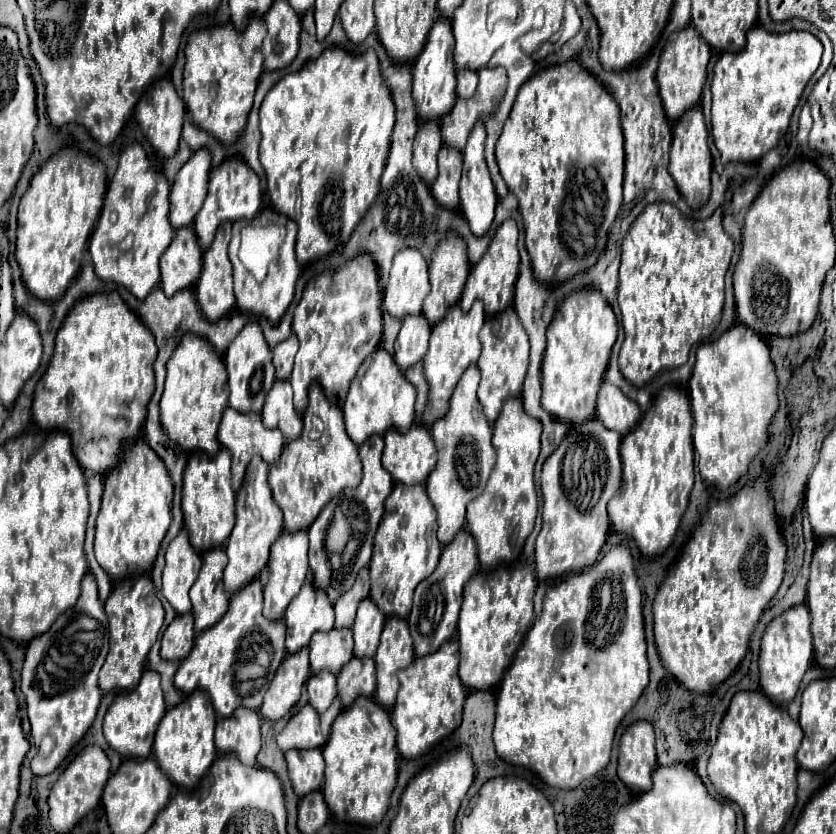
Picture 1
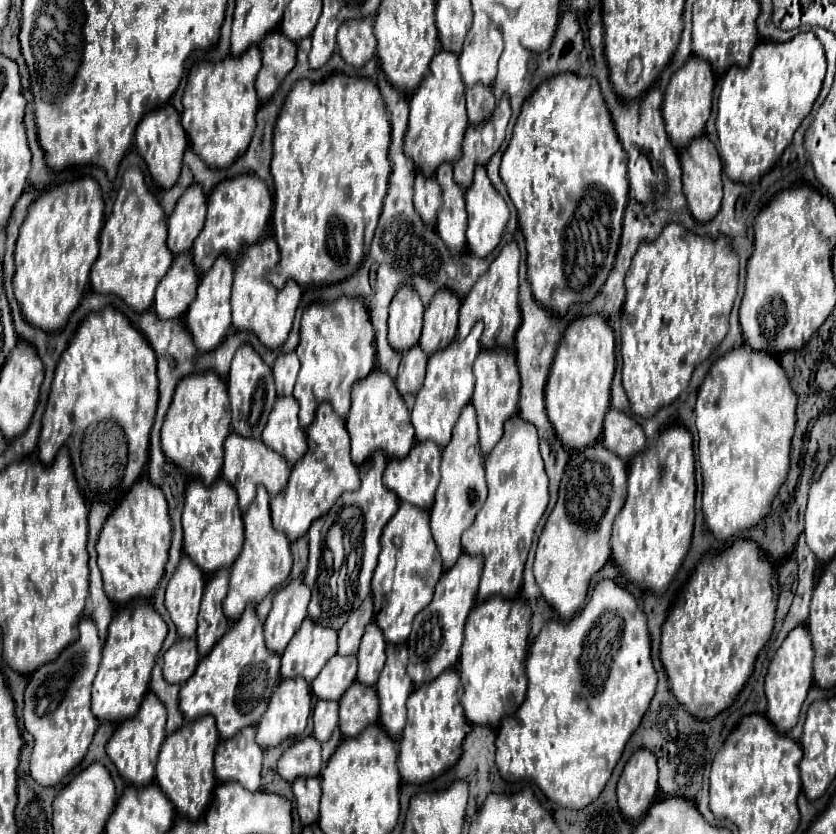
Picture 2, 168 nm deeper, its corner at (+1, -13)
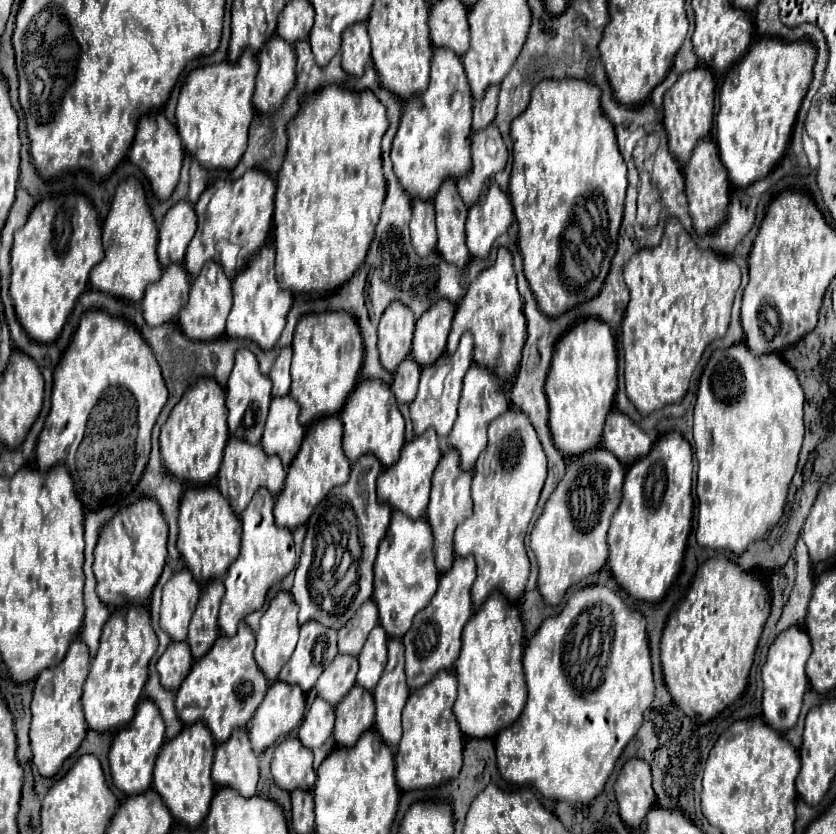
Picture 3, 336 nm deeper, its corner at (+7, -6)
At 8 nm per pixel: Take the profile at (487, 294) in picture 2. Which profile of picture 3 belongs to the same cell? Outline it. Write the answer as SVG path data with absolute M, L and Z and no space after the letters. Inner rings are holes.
M498 248L494 264L480 272L476 280L472 280L464 298L460 300L448 336L448 354L452 354L452 348L458 346L458 340L466 330L474 334L474 362L480 366L488 366L498 376L512 380L526 340L526 318L522 314L522 298L516 290L512 254L506 248Z

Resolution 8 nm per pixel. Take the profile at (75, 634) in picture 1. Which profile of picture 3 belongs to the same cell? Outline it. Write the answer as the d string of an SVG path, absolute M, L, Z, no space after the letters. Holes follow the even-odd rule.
M78 636L70 644L70 650L62 664L56 668L50 668L34 680L34 692L30 702L32 712L32 726L30 726L30 746L32 746L32 764L38 768L42 776L54 776L64 760L78 750L86 736L86 720L82 714L82 686L86 682L86 676L90 672L92 656L88 652L88 646Z

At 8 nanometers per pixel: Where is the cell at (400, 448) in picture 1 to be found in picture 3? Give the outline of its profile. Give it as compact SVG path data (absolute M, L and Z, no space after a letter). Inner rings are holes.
M428 428L422 436L416 436L412 442L406 442L402 448L402 456L392 468L384 468L376 480L378 486L378 500L388 502L392 508L404 512L408 518L420 518L428 506L428 494L432 486L432 474L442 458L438 436L432 428Z

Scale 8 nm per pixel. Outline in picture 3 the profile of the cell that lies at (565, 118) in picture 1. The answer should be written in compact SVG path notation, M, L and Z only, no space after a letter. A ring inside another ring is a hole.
M560 78L560 80L542 80L534 90L532 90L532 98L528 108L514 118L512 126L510 126L510 140L512 140L512 172L510 172L510 188L508 188L508 196L512 200L512 208L514 208L514 216L518 220L520 232L518 232L518 246L524 258L524 274L526 280L530 284L530 290L536 296L536 302L540 306L540 310L550 316L556 318L560 314L564 314L568 308L594 298L602 284L604 278L610 270L610 262L614 258L616 252L616 238L618 238L618 228L622 222L622 210L624 210L624 196L626 196L626 164L622 160L622 154L618 150L616 144L616 134L614 134L614 126L610 124L610 120L604 116L602 108L600 108L600 90L588 82L588 80L576 80L576 78Z

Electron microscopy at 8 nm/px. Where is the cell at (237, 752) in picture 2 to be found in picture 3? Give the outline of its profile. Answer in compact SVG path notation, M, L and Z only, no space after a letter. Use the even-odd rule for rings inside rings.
M236 728L232 736L216 746L212 780L218 786L232 786L242 796L256 794L258 756L252 752L246 728Z

